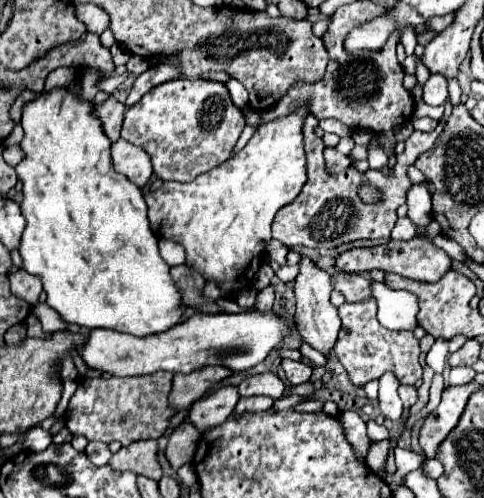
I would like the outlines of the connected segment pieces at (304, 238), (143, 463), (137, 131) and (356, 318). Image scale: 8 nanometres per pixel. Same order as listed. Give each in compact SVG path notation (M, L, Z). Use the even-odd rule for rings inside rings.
M310 114L304 120L304 150L306 150L306 184L302 186L300 194L286 206L282 206L272 222L272 236L282 242L284 246L308 246L308 248L336 248L344 242L354 242L360 238L390 238L390 232L398 220L396 208L404 204L406 190L410 180L406 176L406 166L412 164L420 154L428 152L436 138L442 134L444 120L438 122L434 132L412 132L406 140L406 150L402 152L402 162L398 160L394 166L394 174L386 176L380 170L366 170L360 172L354 166L346 168L338 176L328 176L324 166L323 152L325 145L322 139L314 134L314 126L318 120ZM362 186L372 186L380 190L380 200L366 204L358 196Z
M138 440L130 446L124 446L120 448L116 454L112 454L110 458L110 466L114 470L130 470L130 472L136 472L136 474L142 474L146 478L152 478L152 480L160 480L162 476L162 468L158 464L158 446L156 446L156 440Z
M176 78L150 90L138 104L126 110L122 138L150 154L158 178L190 182L228 160L244 126L244 112L234 108L224 82Z
M374 298L356 302L356 304L344 302L338 308L338 314L342 320L342 328L340 328L340 334L338 334L338 340L332 352L338 356L338 360L342 362L350 380L356 386L364 386L366 382L380 378L388 370L396 374L400 384L402 382L416 384L416 380L422 376L422 368L418 364L418 356L420 356L418 340L414 338L412 332L396 332L396 330L388 330L382 324L378 324Z

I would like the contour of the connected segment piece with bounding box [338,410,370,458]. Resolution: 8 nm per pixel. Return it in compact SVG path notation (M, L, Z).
M346 410L340 414L338 418L346 430L346 440L354 446L354 450L358 450L358 456L366 458L370 440L366 436L366 422L362 420L362 416L354 410Z

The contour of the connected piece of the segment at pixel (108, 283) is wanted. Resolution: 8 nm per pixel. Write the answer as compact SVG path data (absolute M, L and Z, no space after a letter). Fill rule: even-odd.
M80 84L60 86L40 92L22 106L24 140L20 144L24 160L16 166L22 180L26 228L20 240L24 270L42 278L48 306L60 312L66 322L82 328L112 328L134 336L164 332L180 322L180 292L170 278L170 266L160 260L158 238L146 218L142 190L112 168L112 142L102 132L102 122L94 116L94 104L80 98Z

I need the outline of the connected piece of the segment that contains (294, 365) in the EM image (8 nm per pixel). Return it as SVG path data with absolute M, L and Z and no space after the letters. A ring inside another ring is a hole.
M282 360L282 368L286 372L286 378L290 380L290 384L304 384L308 382L312 368L306 366L304 362L294 362L294 360Z

